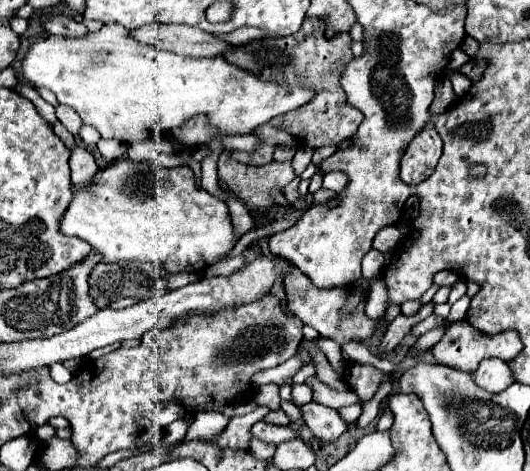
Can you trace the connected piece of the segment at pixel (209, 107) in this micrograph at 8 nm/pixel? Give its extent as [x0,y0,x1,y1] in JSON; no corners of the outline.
[23,23,313,143]

